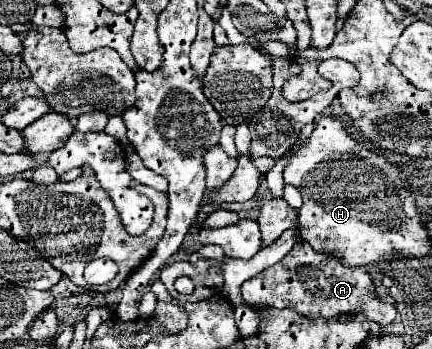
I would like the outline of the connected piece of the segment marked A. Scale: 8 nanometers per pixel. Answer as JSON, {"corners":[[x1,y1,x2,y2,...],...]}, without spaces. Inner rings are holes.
{"corners":[[297,242,281,262,243,282,241,294,249,306,261,304,273,308,293,308,295,312,301,312,309,318,333,318,341,312,361,312,383,326,391,324,395,318,395,308,373,296,375,282,369,272,363,268,345,268,337,264,335,258,315,252,305,242]]}

